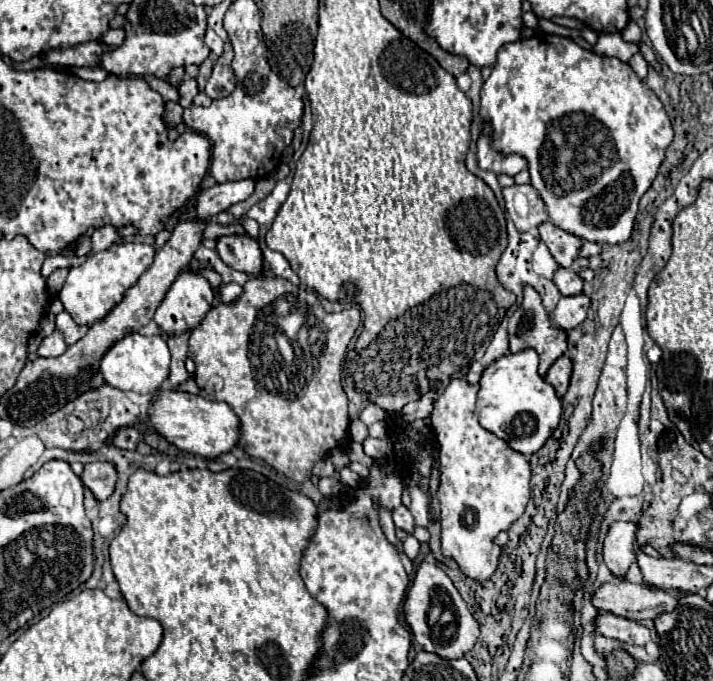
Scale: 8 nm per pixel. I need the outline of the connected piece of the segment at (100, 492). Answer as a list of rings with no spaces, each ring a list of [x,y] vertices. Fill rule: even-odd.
[[[94,461],[84,465],[84,473],[80,475],[80,479],[84,487],[88,487],[98,501],[106,501],[112,495],[118,477],[116,477],[116,469],[110,463]]]

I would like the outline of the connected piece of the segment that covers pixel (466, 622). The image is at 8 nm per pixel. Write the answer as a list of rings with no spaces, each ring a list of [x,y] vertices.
[[[422,563],[404,601],[404,617],[414,635],[418,649],[436,653],[442,659],[462,659],[480,637],[480,625],[472,617],[468,605],[452,585],[450,577],[432,563]]]

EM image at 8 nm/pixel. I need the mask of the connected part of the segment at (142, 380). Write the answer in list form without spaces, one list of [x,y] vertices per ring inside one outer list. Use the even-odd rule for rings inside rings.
[[[130,333],[122,341],[118,341],[114,347],[110,347],[110,351],[102,357],[100,369],[108,385],[122,391],[152,395],[170,377],[170,351],[166,341],[160,335],[144,337],[140,333]]]

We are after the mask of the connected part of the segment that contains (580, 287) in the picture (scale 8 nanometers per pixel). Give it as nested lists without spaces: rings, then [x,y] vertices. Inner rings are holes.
[[[560,267],[554,273],[554,283],[556,283],[556,287],[560,289],[562,295],[580,295],[580,293],[584,293],[584,281],[572,269]]]

